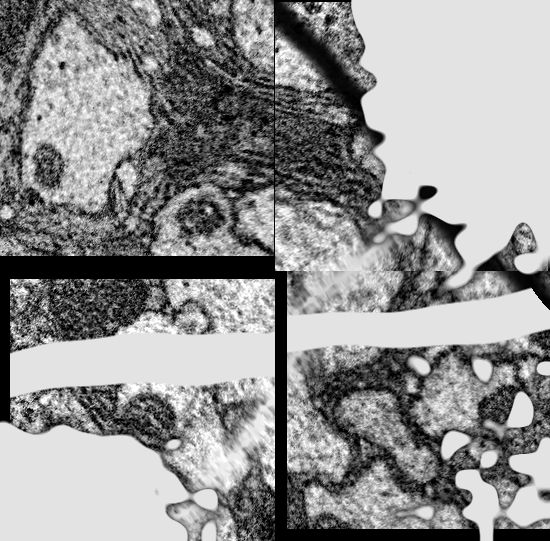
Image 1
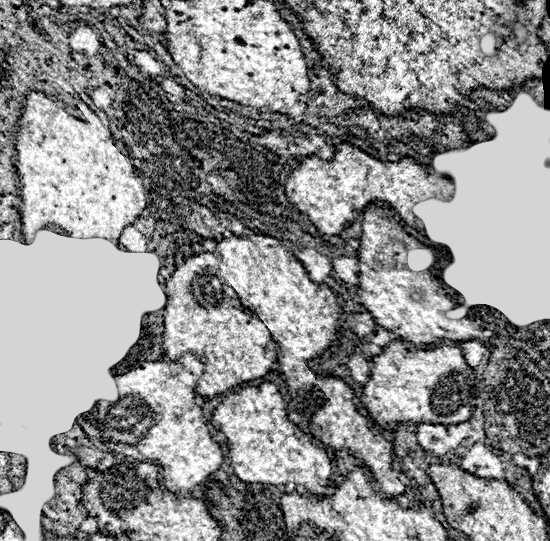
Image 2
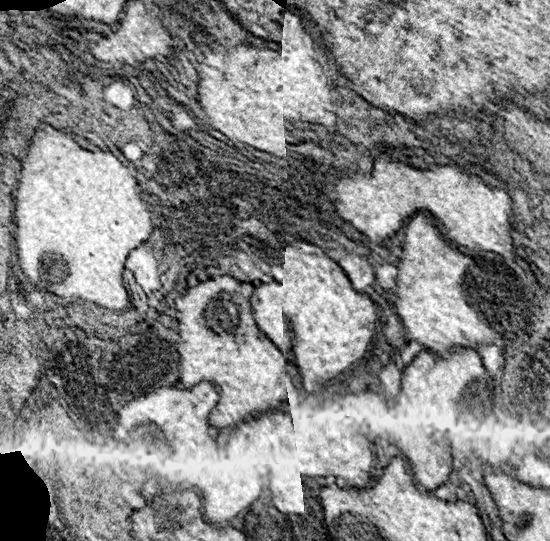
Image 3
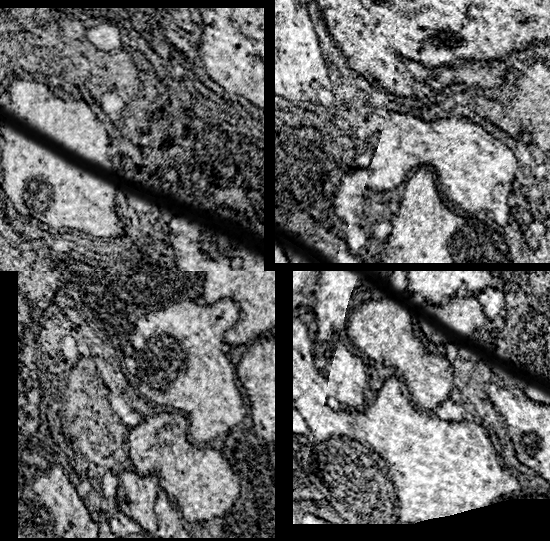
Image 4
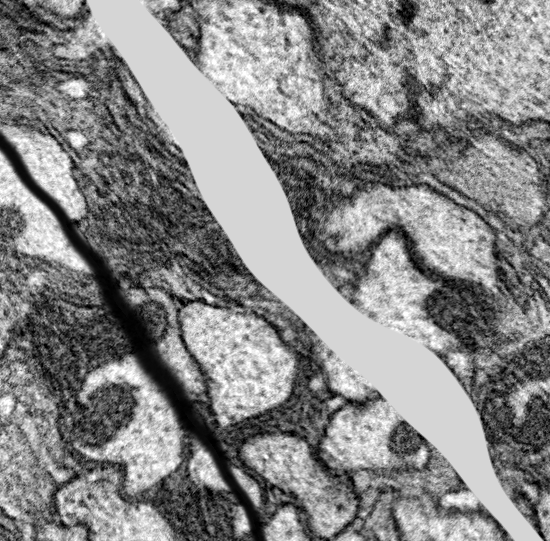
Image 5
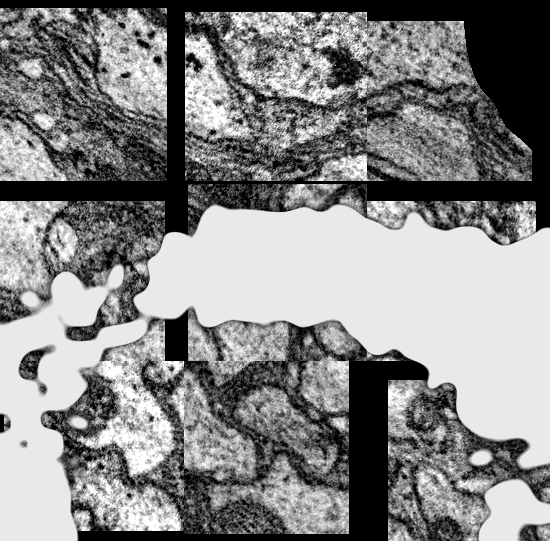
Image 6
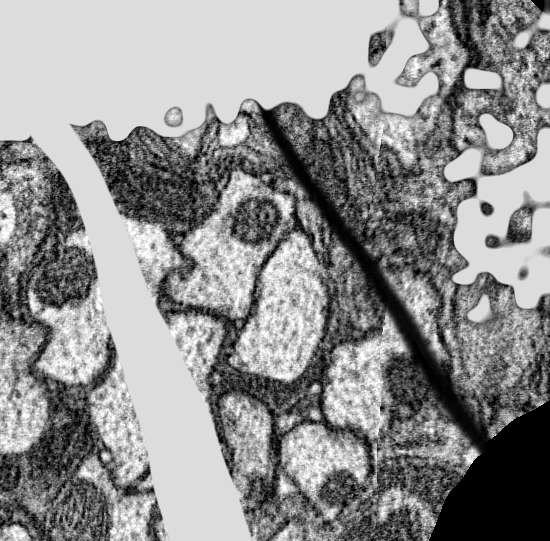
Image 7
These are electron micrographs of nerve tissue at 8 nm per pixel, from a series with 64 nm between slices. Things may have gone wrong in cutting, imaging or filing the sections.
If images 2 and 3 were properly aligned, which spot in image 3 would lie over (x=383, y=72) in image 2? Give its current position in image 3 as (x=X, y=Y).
(x=409, y=82)

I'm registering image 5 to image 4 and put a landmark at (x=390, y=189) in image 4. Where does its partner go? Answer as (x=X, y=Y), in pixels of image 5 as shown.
(x=357, y=255)

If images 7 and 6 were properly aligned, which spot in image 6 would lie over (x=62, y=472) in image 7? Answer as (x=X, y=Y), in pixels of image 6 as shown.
(x=201, y=521)

